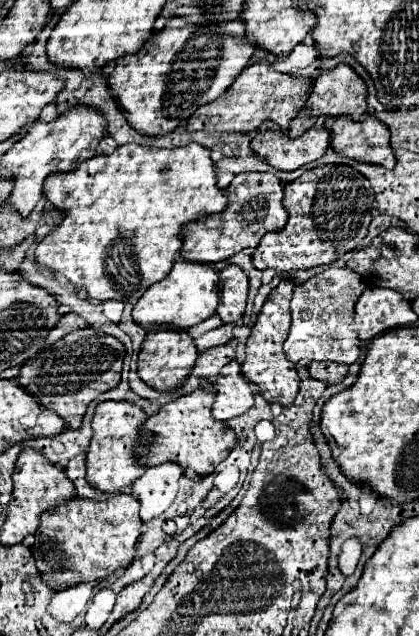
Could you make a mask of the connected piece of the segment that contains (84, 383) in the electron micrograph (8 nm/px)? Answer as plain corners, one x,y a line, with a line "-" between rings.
73,331
39,351
33,359
25,361
19,369
17,383
29,395
35,397
39,405
55,411
71,429
79,429
87,405
101,393
117,387
121,379
125,347
115,337
103,337
101,333
93,337
83,337
83,331

